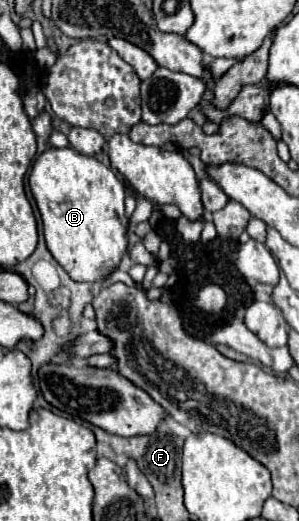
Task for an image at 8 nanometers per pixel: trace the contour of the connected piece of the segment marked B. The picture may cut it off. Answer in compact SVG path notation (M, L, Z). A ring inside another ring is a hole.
M47 148L31 166L29 188L41 214L47 248L75 282L99 282L117 270L127 252L127 218L123 210L125 188L111 168L73 148Z

